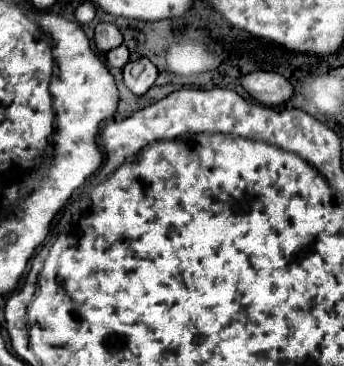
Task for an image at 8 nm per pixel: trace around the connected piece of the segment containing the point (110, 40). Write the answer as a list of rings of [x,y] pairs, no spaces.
[[[100,23],[100,25],[96,25],[94,43],[96,43],[96,49],[98,49],[98,51],[108,53],[110,49],[114,49],[114,47],[120,47],[120,45],[122,45],[122,33],[118,31],[118,27],[116,27],[116,25]]]

